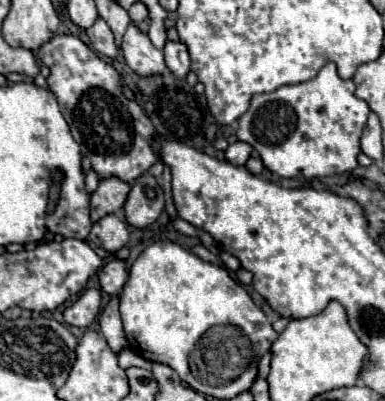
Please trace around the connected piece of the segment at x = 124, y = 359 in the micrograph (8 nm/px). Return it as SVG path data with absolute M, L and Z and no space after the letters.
M130 348L122 350L118 354L118 362L122 368L130 368L130 366L138 366L138 368L146 368L146 370L152 370L152 362L146 360L146 358L140 358L138 354L134 354Z

